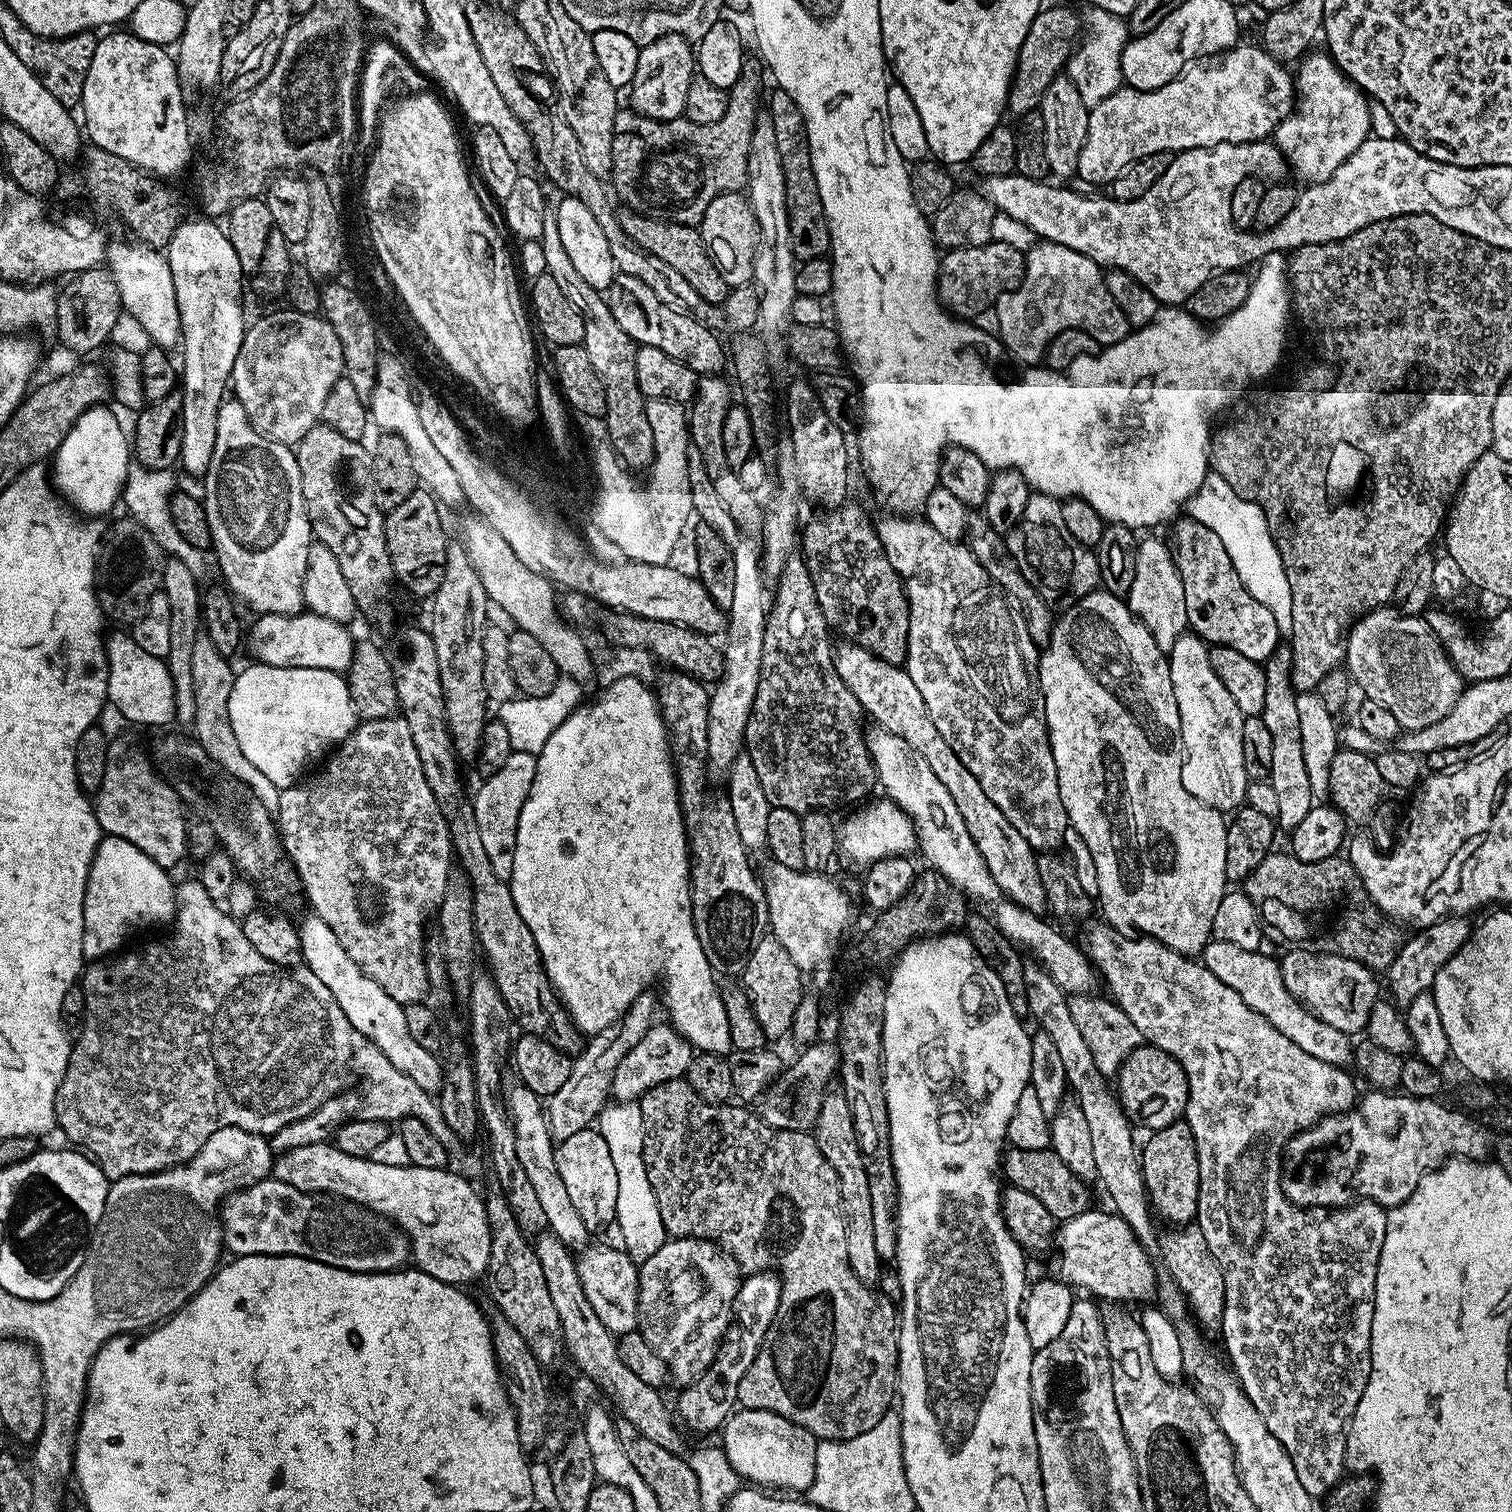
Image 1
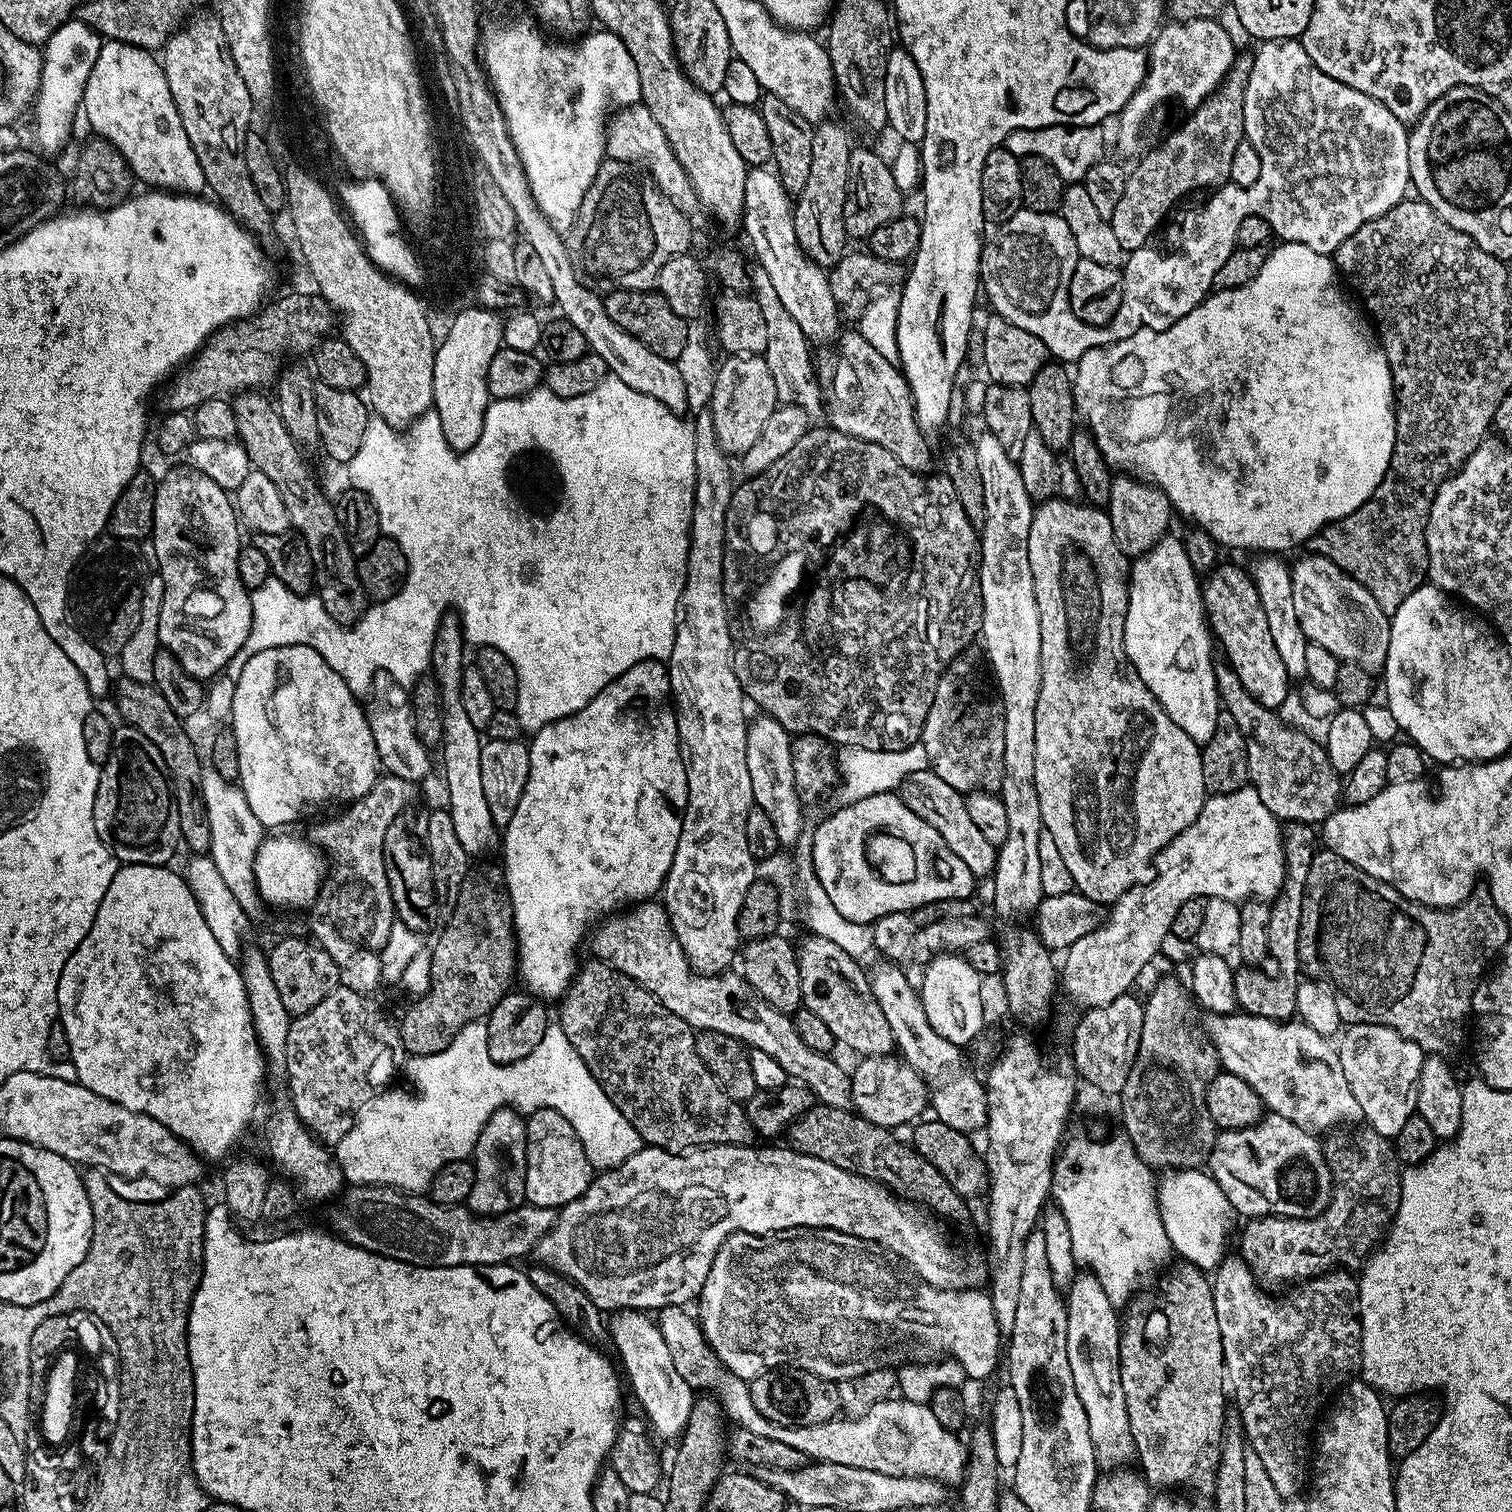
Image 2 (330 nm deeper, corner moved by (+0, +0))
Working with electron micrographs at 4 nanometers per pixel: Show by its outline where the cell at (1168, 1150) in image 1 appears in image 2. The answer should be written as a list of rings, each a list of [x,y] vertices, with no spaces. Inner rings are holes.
[[[1184,1262],[1179,1270],[1171,1269],[1162,1279],[1160,1286],[1161,1296],[1155,1296],[1148,1292],[1137,1294],[1127,1303],[1122,1312],[1120,1326],[1120,1381],[1122,1382],[1122,1394],[1126,1402],[1126,1414],[1130,1422],[1130,1434],[1135,1455],[1140,1456],[1142,1475],[1149,1485],[1156,1490],[1184,1490],[1189,1488],[1192,1493],[1200,1498],[1208,1498],[1216,1491],[1216,1471],[1220,1462],[1220,1451],[1224,1442],[1224,1421],[1226,1419],[1226,1407],[1224,1408],[1224,1388],[1226,1392],[1226,1373],[1224,1371],[1224,1351],[1222,1350],[1222,1330],[1218,1330],[1218,1314],[1214,1310],[1214,1294],[1211,1279],[1207,1273],[1193,1264]],[[1174,1270],[1174,1271],[1173,1271]],[[1145,1336],[1148,1344],[1140,1344],[1140,1339]],[[1200,1495],[1200,1496],[1199,1496]]]

